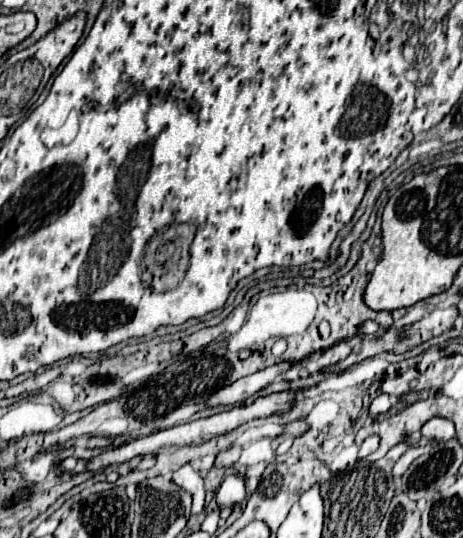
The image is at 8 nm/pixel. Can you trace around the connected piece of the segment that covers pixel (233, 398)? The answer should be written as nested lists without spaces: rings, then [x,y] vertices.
[[[280,362],[280,364],[274,364],[274,366],[268,366],[264,370],[258,370],[250,376],[244,376],[240,380],[236,380],[234,384],[218,390],[216,394],[212,394],[206,402],[212,404],[212,406],[234,406],[234,404],[240,404],[244,400],[248,400],[250,396],[254,396],[256,392],[264,390],[274,378],[286,374],[288,370],[292,368],[290,362]]]

